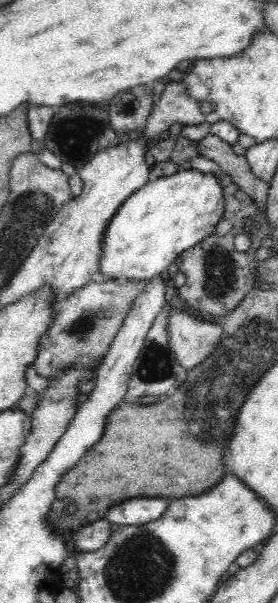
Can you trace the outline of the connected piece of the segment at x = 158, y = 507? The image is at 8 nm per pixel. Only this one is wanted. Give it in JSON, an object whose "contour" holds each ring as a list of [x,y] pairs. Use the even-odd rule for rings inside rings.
{"contour":[[[132,498],[116,506],[110,506],[106,510],[104,519],[120,527],[148,524],[158,520],[166,512],[166,508],[168,508],[168,500],[164,498]]]}

